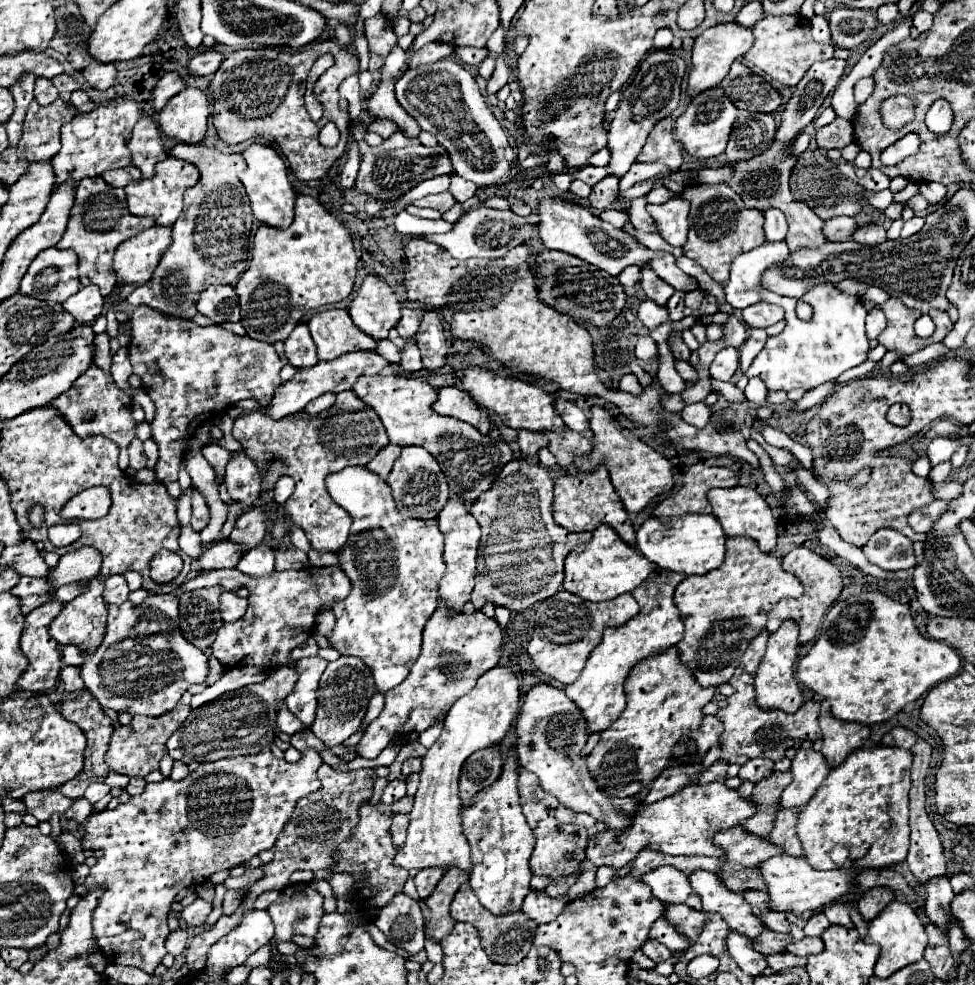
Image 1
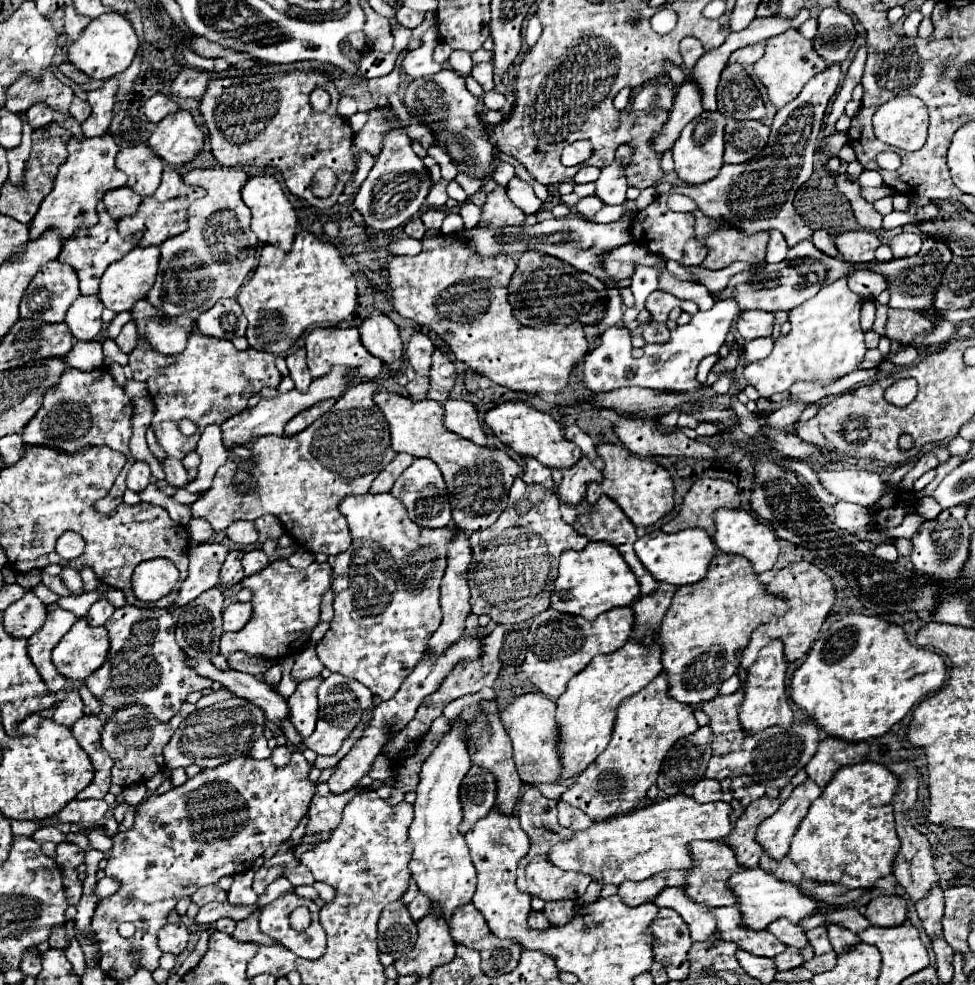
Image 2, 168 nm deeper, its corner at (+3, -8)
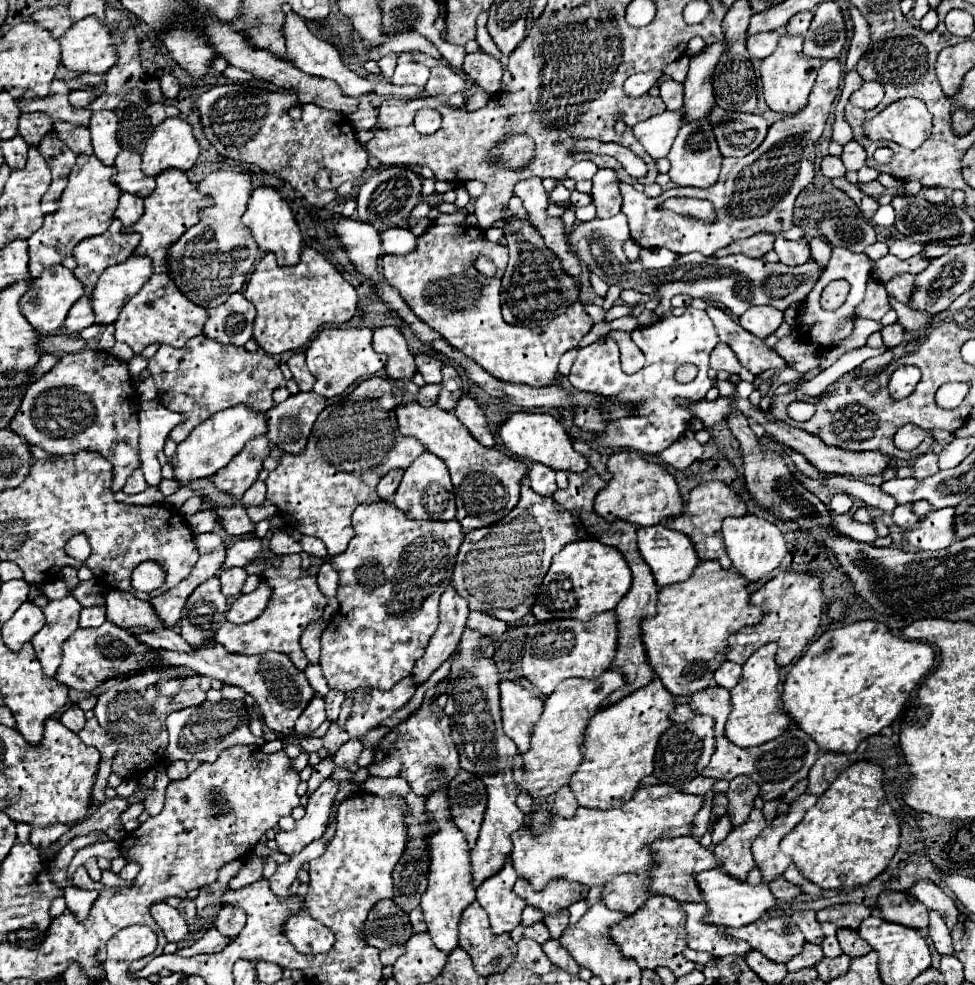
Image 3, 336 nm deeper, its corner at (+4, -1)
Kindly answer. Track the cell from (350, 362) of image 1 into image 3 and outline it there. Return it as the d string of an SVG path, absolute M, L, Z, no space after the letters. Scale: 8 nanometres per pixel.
M237 405L215 413L211 419L207 419L197 429L193 429L183 443L179 443L177 455L173 461L175 479L189 483L199 477L215 475L245 447L249 439L255 439L257 435L265 435L265 433L267 433L267 419L263 411L253 411L253 407Z

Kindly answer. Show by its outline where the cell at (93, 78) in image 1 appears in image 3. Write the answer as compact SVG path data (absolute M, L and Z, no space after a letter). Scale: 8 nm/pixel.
M107 109L93 111L89 131L91 131L95 155L105 165L113 165L117 153L121 151L119 143L117 143L117 115L113 111L107 111Z

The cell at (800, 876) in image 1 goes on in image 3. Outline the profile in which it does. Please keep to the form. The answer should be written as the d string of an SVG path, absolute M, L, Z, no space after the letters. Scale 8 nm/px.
M721 867L699 873L697 883L705 895L705 903L709 909L707 921L723 927L745 927L749 923L755 923L757 919L761 919L761 915L769 913L779 903L779 899L773 899L769 885L765 885L763 881L759 885L751 885L749 881L741 881L723 873Z

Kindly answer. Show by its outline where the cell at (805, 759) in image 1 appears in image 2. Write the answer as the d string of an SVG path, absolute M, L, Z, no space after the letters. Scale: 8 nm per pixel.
M810 780L806 784L794 788L792 796L780 806L780 810L770 816L762 826L758 826L756 840L764 848L766 854L774 860L782 860L788 854L790 840L798 830L800 822L810 810L810 804L822 794L822 788Z

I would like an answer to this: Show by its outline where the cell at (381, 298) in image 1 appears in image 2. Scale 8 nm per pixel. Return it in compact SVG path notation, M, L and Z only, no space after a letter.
M374 310L358 328L362 336L362 344L372 356L382 358L392 372L398 372L402 366L402 338L398 334L398 326L378 310Z

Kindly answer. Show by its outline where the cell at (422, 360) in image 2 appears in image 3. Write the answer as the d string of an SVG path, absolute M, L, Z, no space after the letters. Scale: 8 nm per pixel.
M419 353L415 355L415 365L425 383L441 383L441 361L435 355Z

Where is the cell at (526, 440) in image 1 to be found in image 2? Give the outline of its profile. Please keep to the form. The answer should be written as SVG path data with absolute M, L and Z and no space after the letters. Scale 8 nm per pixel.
M524 458L524 474L522 480L526 484L540 484L548 490L554 490L554 480L552 480L552 470L542 466L536 458Z

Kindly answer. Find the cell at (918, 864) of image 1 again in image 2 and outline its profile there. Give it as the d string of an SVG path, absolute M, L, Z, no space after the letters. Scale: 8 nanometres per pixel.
M940 886L932 888L928 896L916 902L916 912L922 920L922 928L934 940L942 936L942 914L944 914L944 892Z

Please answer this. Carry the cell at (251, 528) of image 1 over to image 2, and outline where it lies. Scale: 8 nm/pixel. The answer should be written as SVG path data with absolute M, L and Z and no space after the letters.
M232 550L232 552L228 554L228 558L226 558L226 562L222 564L220 582L218 582L222 590L234 588L234 586L240 584L240 580L244 578L244 570L242 570L240 558L242 558L242 552L240 552L240 550Z

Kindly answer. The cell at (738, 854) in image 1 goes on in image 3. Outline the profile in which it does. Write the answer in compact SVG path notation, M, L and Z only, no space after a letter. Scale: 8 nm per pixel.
M691 835L687 837L673 837L673 839L661 839L657 843L651 845L651 849L657 853L657 863L655 869L649 871L651 877L651 891L653 893L661 893L667 897L673 897L677 901L703 901L705 897L701 895L701 889L697 887L697 873L705 871L705 869L713 869L719 867L717 857L713 855L711 849L703 847L697 839L693 839Z

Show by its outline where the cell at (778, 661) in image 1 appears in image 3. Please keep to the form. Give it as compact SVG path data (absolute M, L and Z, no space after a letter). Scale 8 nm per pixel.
M767 643L757 649L743 665L741 683L731 689L733 711L729 715L725 735L739 747L755 747L765 741L779 737L791 723L789 715L781 711L781 693L779 693L779 665L775 663L777 643Z

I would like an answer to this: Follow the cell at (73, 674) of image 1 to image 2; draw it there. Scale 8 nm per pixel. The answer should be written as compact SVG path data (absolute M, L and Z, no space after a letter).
M72 690L68 692L66 700L62 700L56 708L54 708L54 722L62 724L62 726L68 726L72 728L76 720L80 720L84 716L84 704L82 704L82 698L78 694L78 690Z

